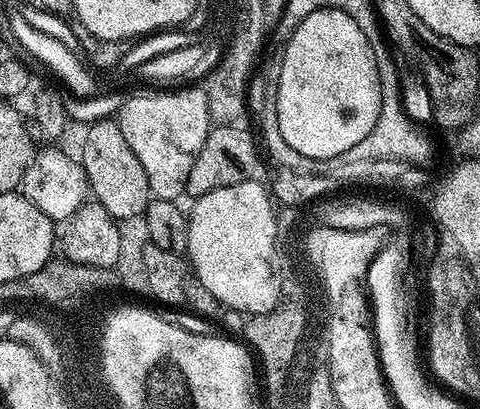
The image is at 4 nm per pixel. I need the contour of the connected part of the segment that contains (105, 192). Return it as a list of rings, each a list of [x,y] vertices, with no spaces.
[[[112,118],[95,120],[87,125],[85,132],[88,133],[78,151],[78,159],[88,179],[91,199],[105,208],[117,222],[143,217],[149,200],[153,199],[152,191],[146,182],[146,170],[142,170],[142,162],[138,162],[134,150],[130,150],[119,123]]]

